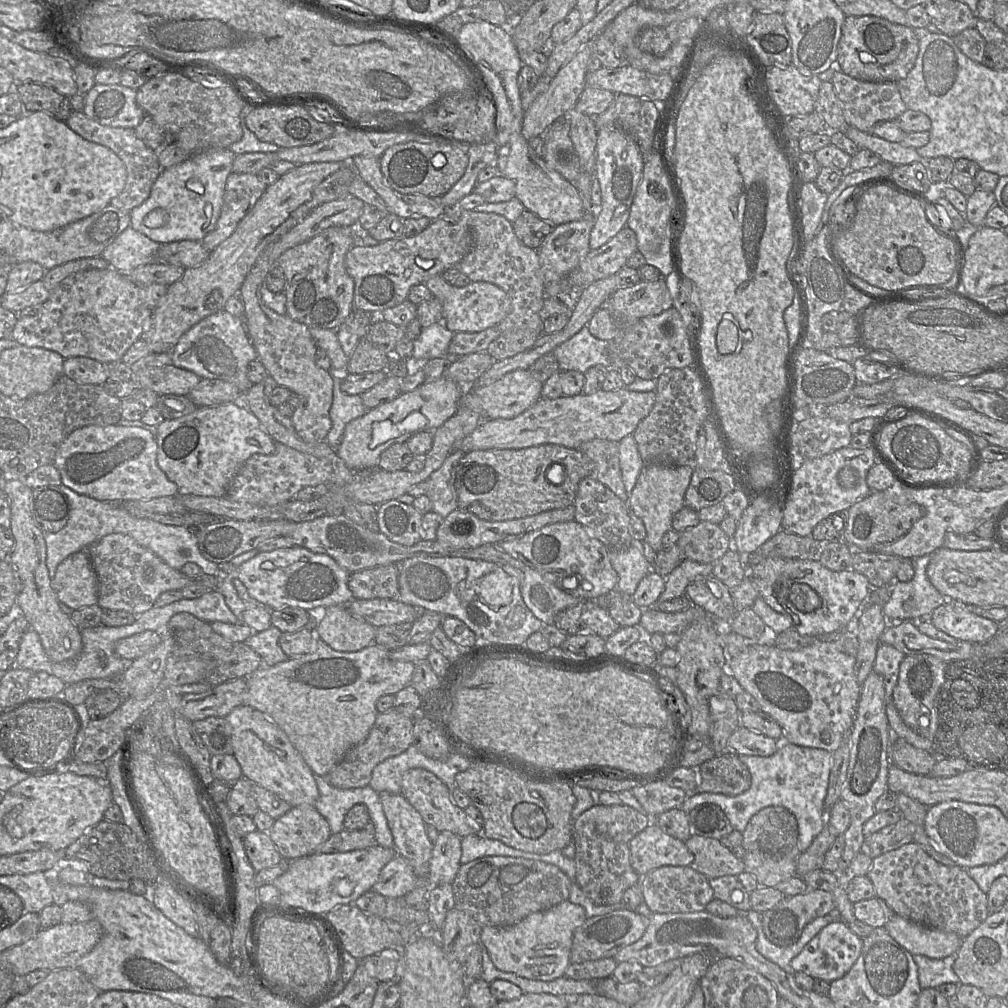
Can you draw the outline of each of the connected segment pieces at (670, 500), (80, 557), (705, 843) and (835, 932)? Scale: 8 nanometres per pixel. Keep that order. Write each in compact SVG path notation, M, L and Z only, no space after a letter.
M645 464L633 491L628 496L627 505L630 513L642 520L646 528L646 541L656 552L662 549L664 534L672 529L674 515L685 506L685 493L693 470L693 465L669 467Z
M85 550L59 564L51 585L59 602L72 610L97 605L98 577Z
M691 835L685 844L694 855L689 866L708 879L726 875L737 876L745 871L743 861L717 839Z
M837 919L825 926L804 948L791 960L796 972L804 972L814 979L828 982L842 978L854 965L862 950L862 938L848 928L847 923Z

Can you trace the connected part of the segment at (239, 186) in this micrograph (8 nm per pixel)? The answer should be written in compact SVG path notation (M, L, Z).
M249 173L229 174L226 180L223 205L215 228L201 240L210 253L229 238L239 222L254 207L267 185L257 175Z

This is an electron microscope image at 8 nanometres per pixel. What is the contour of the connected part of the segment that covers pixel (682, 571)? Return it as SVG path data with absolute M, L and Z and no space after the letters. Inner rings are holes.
M685 559L665 578L665 590L657 604L686 596L686 588L694 580L712 574L714 564L703 564Z

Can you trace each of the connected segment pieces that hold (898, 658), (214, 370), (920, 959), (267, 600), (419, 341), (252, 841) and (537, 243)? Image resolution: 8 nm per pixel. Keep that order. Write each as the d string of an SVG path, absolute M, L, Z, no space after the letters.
M879 644L873 671L878 674L884 684L886 703L892 700L893 690L897 684L899 667L906 655L888 644Z
M225 310L212 314L191 327L168 353L171 355L172 365L190 370L201 379L220 379L233 383L242 393L245 393L253 385L248 379L247 370L249 363L258 358L257 352L249 338L244 320L234 317Z
M957 953L942 959L933 959L924 955L912 955L918 967L919 983L922 989L937 988L944 983L961 984L953 970Z
M295 545L259 552L236 569L237 579L245 585L250 596L270 610L289 606L320 615L330 606L347 605L354 599L348 587L350 573L332 557L314 553L304 547Z
M443 322L432 324L425 328L422 327L420 336L413 341L413 358L430 360L449 356L453 359L448 353L448 348L453 335L454 333L450 331Z
M255 830L246 834L242 841L247 857L256 872L274 867L283 859L268 832Z
M525 209L513 223L518 239L527 247L538 250L555 226Z

